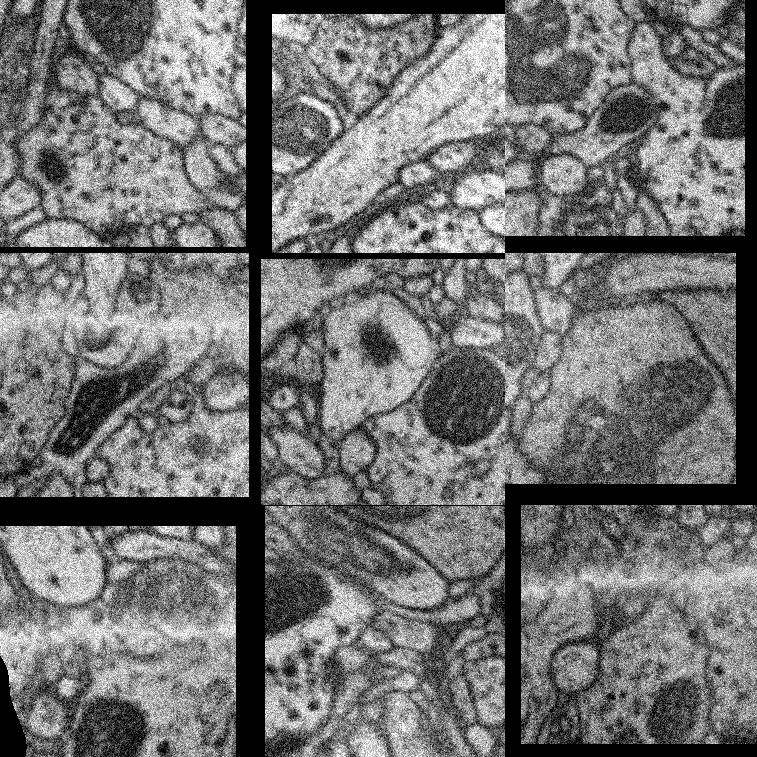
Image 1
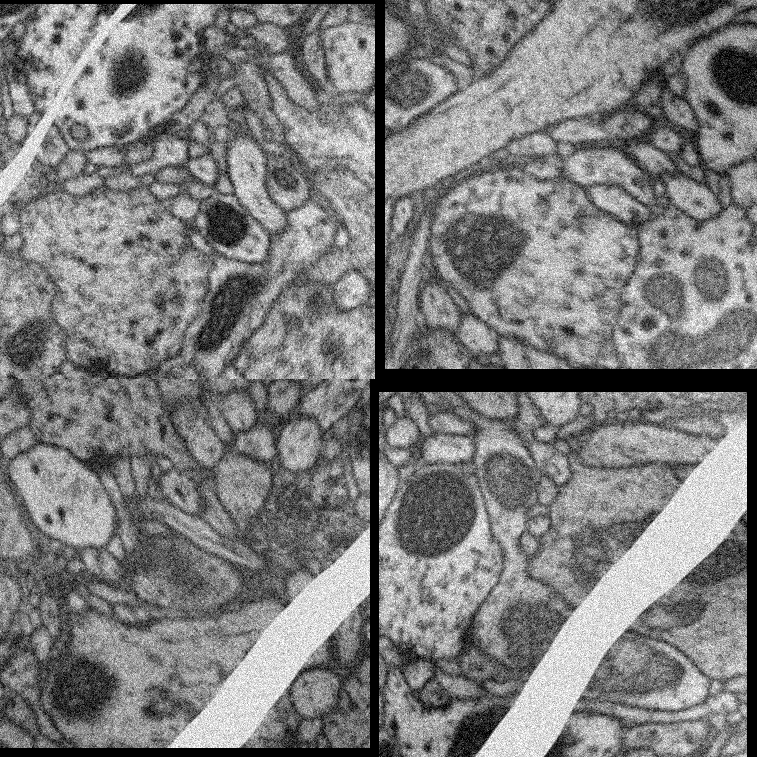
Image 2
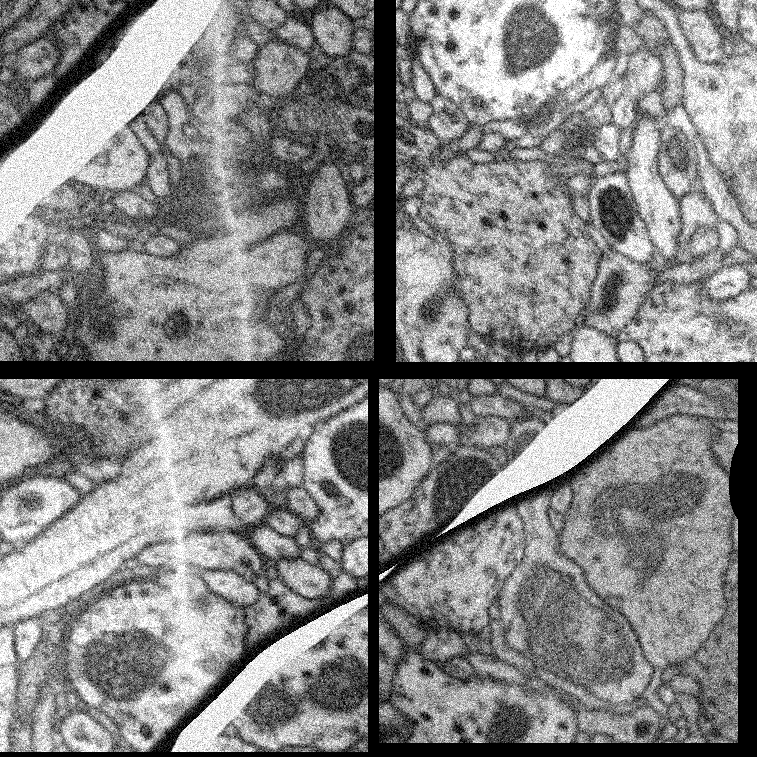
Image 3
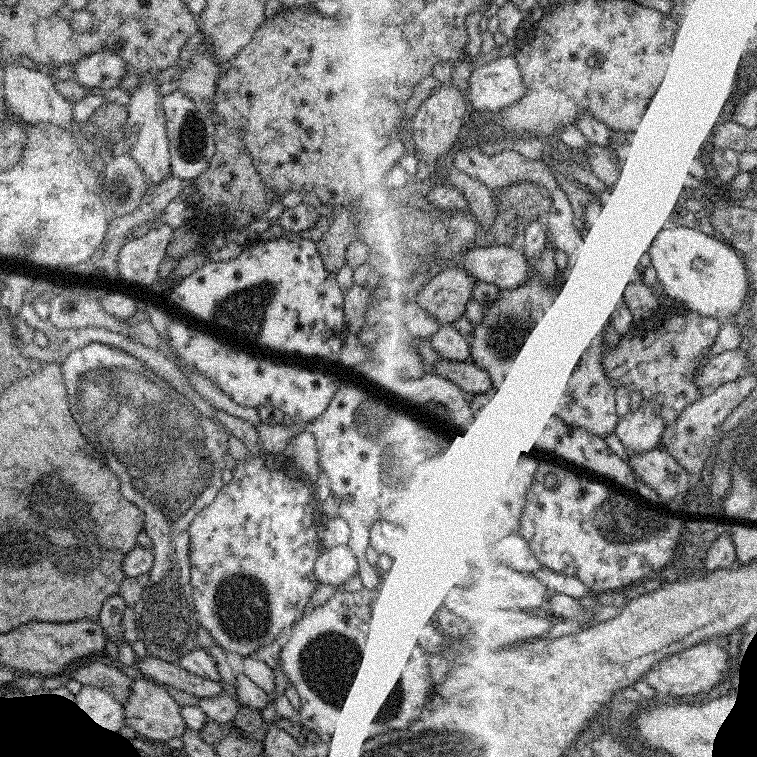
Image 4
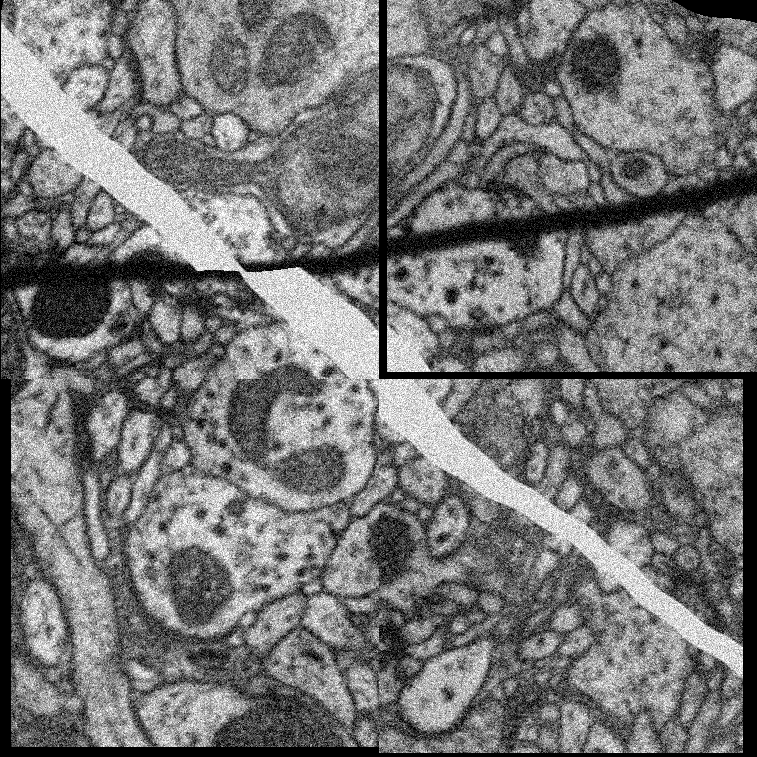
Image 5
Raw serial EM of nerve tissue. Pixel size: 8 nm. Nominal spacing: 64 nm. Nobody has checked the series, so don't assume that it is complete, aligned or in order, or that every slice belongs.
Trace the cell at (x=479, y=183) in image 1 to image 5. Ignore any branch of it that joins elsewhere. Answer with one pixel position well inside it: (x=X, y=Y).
(x=142, y=427)

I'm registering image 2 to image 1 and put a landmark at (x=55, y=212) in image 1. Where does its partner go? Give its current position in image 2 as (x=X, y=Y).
(x=39, y=436)

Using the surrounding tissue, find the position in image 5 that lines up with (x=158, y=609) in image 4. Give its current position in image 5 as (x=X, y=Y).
(x=178, y=153)

